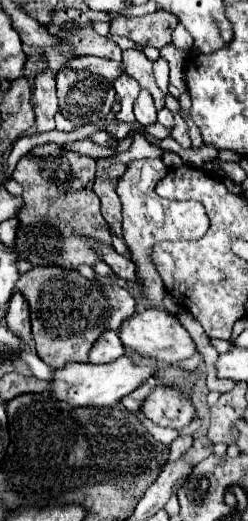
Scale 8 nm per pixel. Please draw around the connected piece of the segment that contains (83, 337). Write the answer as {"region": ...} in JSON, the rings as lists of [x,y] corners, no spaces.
{"region":[[[38,266],[22,274],[16,288],[30,304],[36,354],[52,368],[62,368],[68,362],[88,362],[88,352],[98,336],[106,330],[118,330],[134,314],[134,298],[124,288],[100,280],[94,280],[92,288],[92,280],[60,266]]]}

